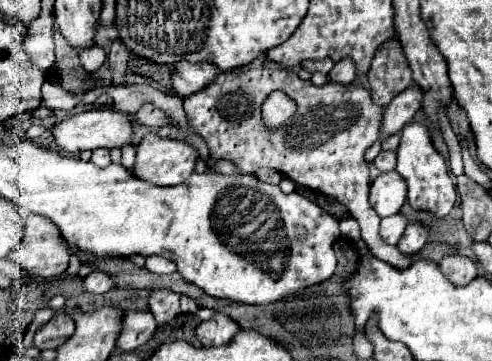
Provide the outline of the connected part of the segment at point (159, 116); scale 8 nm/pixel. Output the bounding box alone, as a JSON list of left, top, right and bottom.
[136,104,168,128]

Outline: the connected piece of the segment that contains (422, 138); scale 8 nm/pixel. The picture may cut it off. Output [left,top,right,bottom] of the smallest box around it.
[396,122,456,218]

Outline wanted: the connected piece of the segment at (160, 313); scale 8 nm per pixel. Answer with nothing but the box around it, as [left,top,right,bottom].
[148,290,180,324]

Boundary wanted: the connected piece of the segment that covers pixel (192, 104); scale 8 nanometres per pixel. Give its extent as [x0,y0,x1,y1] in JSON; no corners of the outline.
[184,68,412,270]

